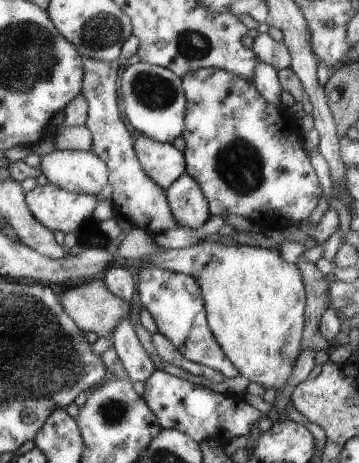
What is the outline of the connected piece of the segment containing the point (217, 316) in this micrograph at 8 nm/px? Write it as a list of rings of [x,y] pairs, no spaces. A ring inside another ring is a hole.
[[[203,240],[184,249],[158,250],[141,258],[140,262],[188,274],[197,280],[204,297],[205,310],[210,312],[209,327],[214,328],[214,336],[222,340],[221,347],[230,352],[230,360],[234,360],[234,366],[244,378],[277,392],[288,384],[294,364],[297,364],[301,354],[308,293],[305,291],[301,269],[296,264],[284,260],[278,249],[260,248],[254,244],[219,244]]]

